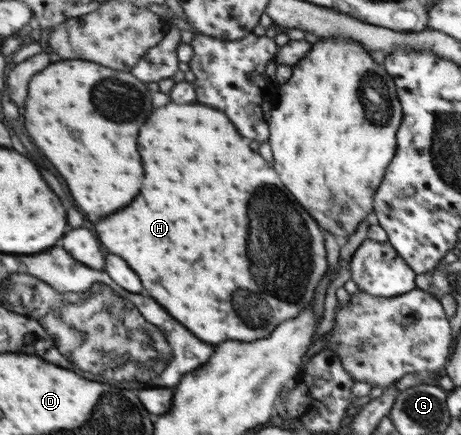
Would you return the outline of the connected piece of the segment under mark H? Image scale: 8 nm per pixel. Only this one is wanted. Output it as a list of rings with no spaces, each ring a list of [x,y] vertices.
[[[170,102],[162,108],[156,108],[150,114],[150,120],[146,120],[146,124],[142,126],[142,132],[138,132],[138,152],[142,152],[142,164],[146,164],[146,184],[142,184],[142,196],[138,196],[134,204],[128,204],[120,212],[114,212],[112,216],[98,220],[98,224],[94,226],[100,244],[108,248],[108,252],[122,256],[122,260],[126,260],[126,264],[130,264],[130,268],[134,268],[134,272],[142,276],[142,288],[146,288],[146,292],[154,296],[154,300],[158,300],[158,304],[162,304],[162,308],[166,308],[166,312],[170,312],[174,320],[178,320],[184,328],[194,332],[198,340],[208,344],[218,344],[224,340],[252,342],[258,338],[266,338],[278,324],[296,318],[300,311],[308,307],[318,280],[328,270],[322,228],[312,215],[300,208],[300,204],[280,184],[270,164],[262,160],[254,150],[250,150],[248,142],[250,140],[242,138],[222,112],[212,110],[208,106]]]

